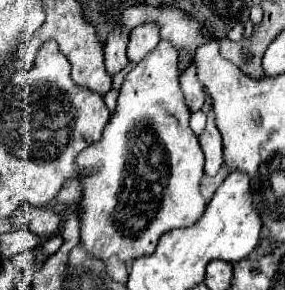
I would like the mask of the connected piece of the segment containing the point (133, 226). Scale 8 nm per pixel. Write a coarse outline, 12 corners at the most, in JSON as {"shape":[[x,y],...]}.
{"shape":[[159,41],[75,165],[79,247],[129,263],[205,211]]}

